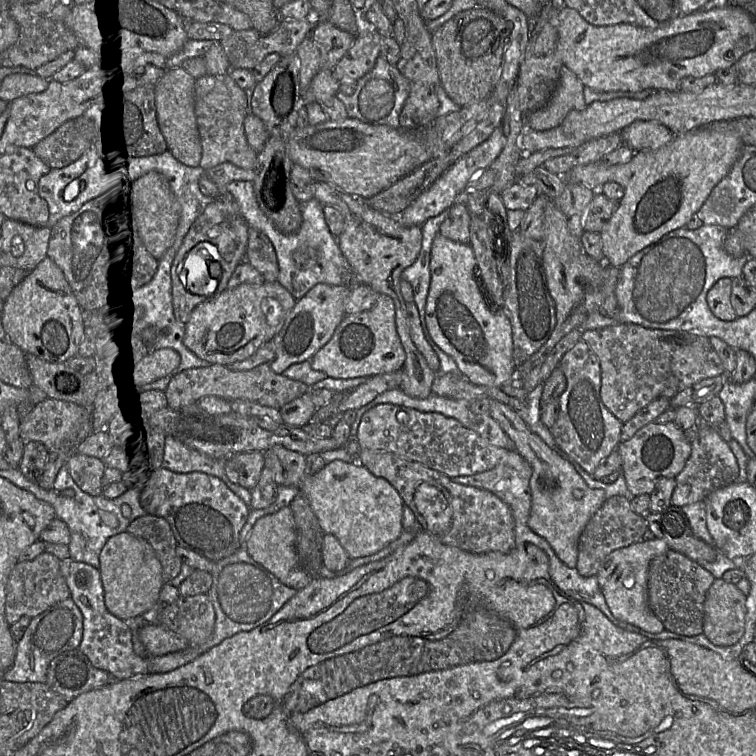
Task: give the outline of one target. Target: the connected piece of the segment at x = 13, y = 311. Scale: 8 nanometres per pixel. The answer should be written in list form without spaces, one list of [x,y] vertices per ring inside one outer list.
[[[49,257],[44,258],[4,300],[2,326],[6,339],[24,353],[43,360],[64,363],[78,355],[84,335],[84,311],[63,271]]]

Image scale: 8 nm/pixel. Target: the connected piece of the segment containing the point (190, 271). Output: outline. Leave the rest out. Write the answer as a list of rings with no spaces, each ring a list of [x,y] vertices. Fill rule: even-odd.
[[[209,242],[197,244],[186,256],[180,272],[185,288],[193,294],[213,295],[219,280],[210,275],[209,266],[212,262],[217,261],[220,261],[217,247]]]

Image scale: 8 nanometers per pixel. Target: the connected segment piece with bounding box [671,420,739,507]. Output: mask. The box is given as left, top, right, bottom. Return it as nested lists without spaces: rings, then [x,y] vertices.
[[[699,420],[698,424],[686,433],[691,441],[691,455],[675,478],[676,487],[671,498],[671,504],[678,507],[705,500],[713,491],[737,481],[739,475],[739,465],[729,443],[723,440],[710,424]]]

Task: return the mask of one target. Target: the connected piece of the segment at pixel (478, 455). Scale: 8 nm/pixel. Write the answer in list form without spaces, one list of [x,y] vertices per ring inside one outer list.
[[[379,404],[368,410],[359,424],[357,441],[363,449],[393,453],[421,463],[450,478],[474,475],[498,465],[524,465],[524,458],[516,450],[489,444],[477,432],[466,428],[454,418],[396,404]]]

